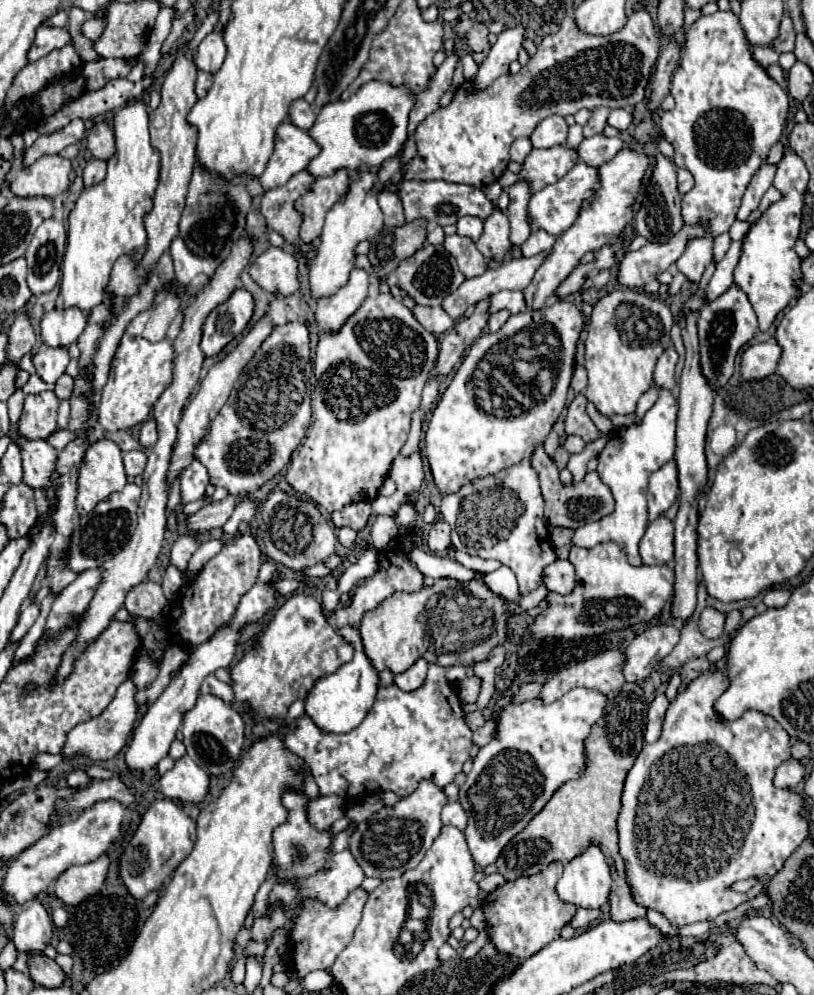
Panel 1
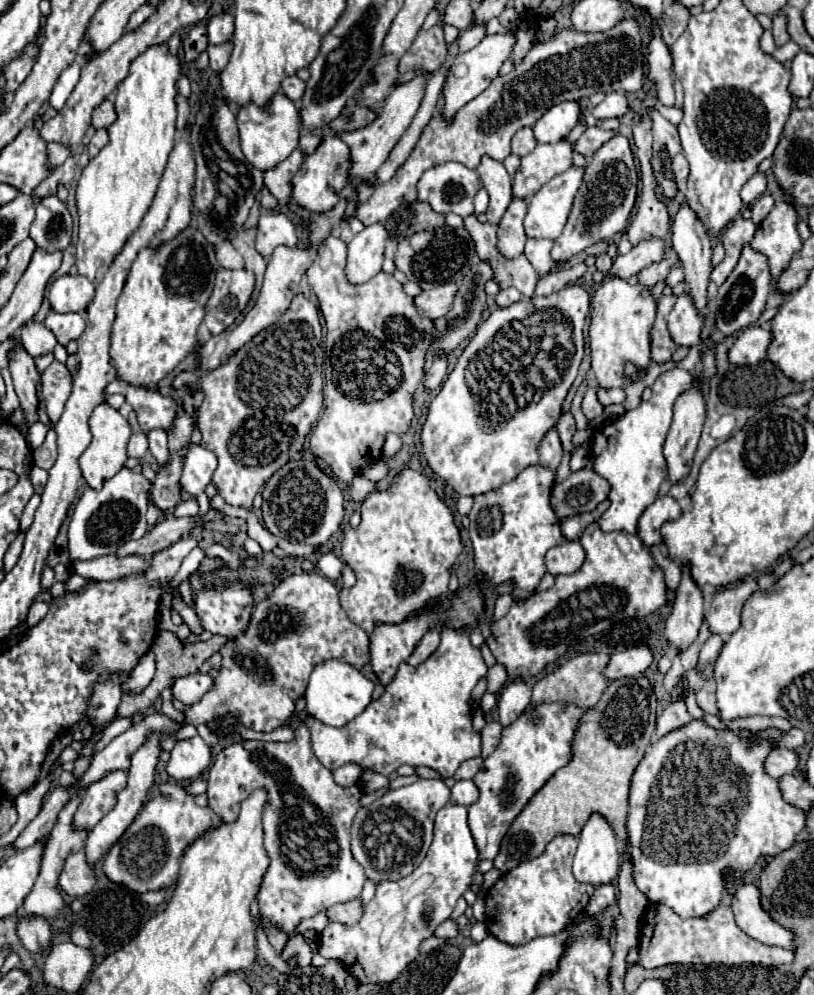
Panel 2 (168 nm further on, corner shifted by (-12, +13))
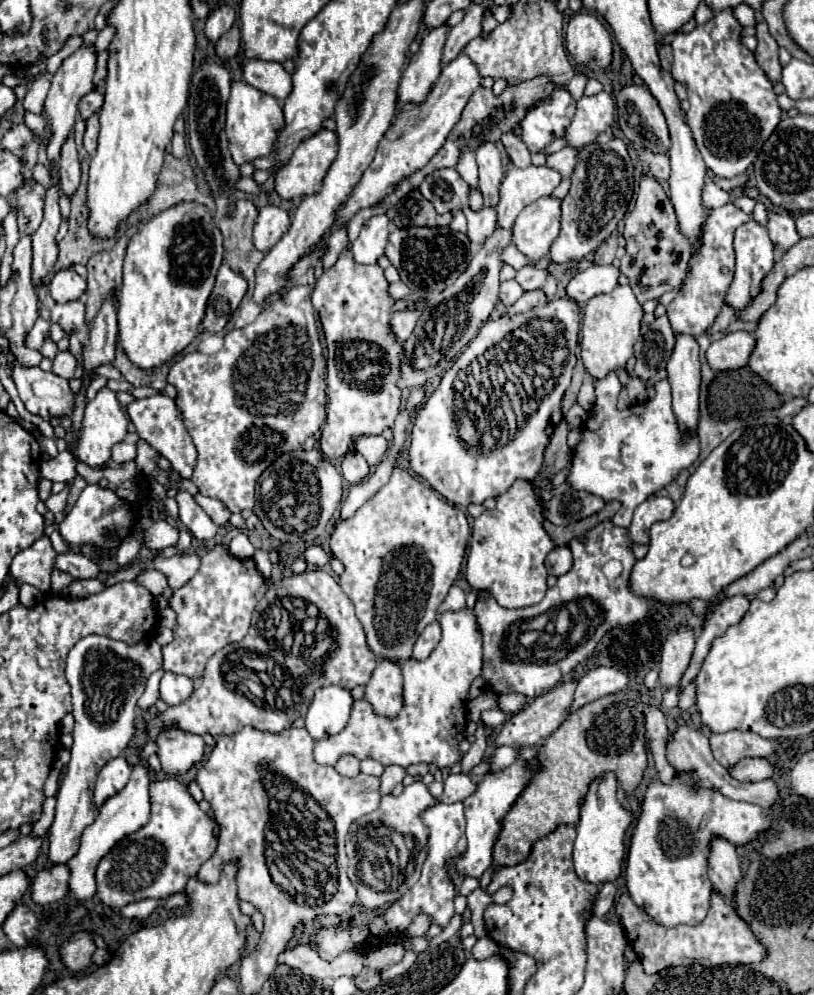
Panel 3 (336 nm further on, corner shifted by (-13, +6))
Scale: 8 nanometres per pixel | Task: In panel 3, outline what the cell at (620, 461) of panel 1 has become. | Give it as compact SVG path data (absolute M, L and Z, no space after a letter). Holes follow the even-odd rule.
M614 371L608 372L604 378L592 378L592 384L596 390L596 402L584 422L580 442L572 450L574 456L566 482L574 490L600 496L604 502L620 500L622 508L614 515L612 522L628 528L634 508L658 488L670 484L680 470L688 468L698 458L700 442L696 432L680 430L672 412L670 384L666 380L656 382L656 398L634 404L626 410L619 410L616 406L622 384Z

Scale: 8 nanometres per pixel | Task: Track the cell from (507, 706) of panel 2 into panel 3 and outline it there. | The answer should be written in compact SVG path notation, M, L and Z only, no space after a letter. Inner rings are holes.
M500 746L494 752L492 764L490 764L490 772L500 772L502 768L508 768L514 760L516 760L516 750L510 748L510 746Z

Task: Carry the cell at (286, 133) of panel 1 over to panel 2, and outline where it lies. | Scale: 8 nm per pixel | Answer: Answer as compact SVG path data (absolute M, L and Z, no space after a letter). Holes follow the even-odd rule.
M277 93L267 109L259 109L255 105L247 105L239 109L237 125L241 133L243 155L259 171L275 169L281 161L285 161L285 157L289 157L289 153L293 153L293 149L299 147L301 129L297 129L297 125L301 125L301 117L297 117L297 105L289 101L283 93ZM257 127L261 127L259 133Z

